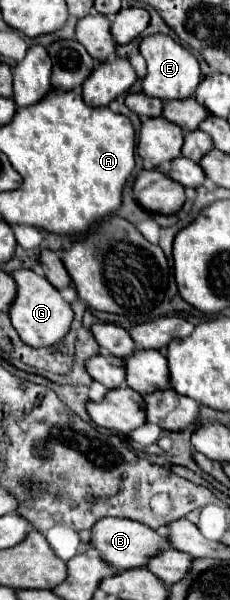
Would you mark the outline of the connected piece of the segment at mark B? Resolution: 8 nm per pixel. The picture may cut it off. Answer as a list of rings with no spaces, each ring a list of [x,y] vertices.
[[[102,518],[92,526],[92,536],[90,536],[90,546],[100,554],[100,558],[106,564],[112,564],[112,568],[116,570],[126,570],[126,568],[140,568],[148,562],[150,556],[154,556],[156,552],[160,552],[166,544],[164,538],[160,534],[156,534],[156,530],[134,522],[134,520],[126,520],[126,518]]]

